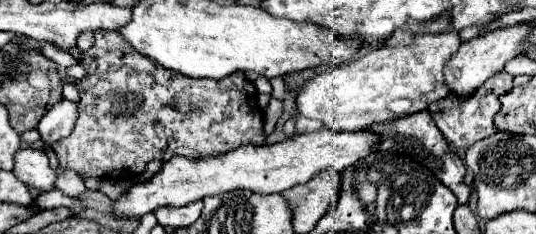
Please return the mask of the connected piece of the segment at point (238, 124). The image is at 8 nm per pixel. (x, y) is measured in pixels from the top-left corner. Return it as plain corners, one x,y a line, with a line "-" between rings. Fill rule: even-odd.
98,30
94,36
96,42
88,52
84,52
82,60
88,74
84,80
76,82
82,96
78,102
78,122
70,136
52,144
62,168
72,168
82,178
104,178
118,182
140,176
146,164
152,160
168,162
174,156
202,158
236,150
242,144
262,146
266,142
264,114
256,102
258,92
242,72
222,80
194,80
170,70
162,70
162,66
154,66
150,58
134,54
134,50
122,42
122,36
112,30

